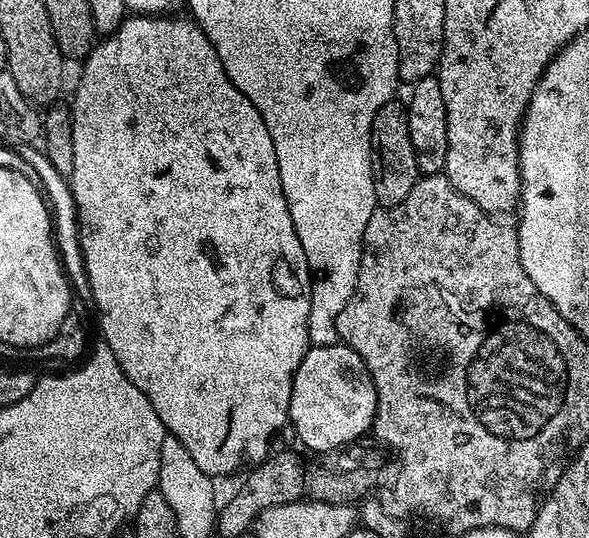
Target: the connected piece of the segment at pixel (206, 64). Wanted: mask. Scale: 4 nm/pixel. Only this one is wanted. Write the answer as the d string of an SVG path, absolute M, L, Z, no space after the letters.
M128 16L128 17L126 17L126 18L124 18L124 19L123 19L123 22L122 22L122 23L121 23L121 24L120 24L120 26L119 26L119 27L117 27L117 29L116 29L116 30L115 30L115 33L114 33L114 34L108 34L108 35L106 35L106 37L104 37L104 38L103 38L103 39L102 39L102 41L100 41L100 42L99 42L99 43L98 43L98 44L95 44L95 45L93 45L93 46L92 46L92 48L91 48L91 51L90 51L90 54L88 54L88 55L87 55L87 57L85 57L85 58L83 58L83 59L82 59L82 62L81 62L81 65L83 65L83 71L81 71L81 72L80 72L80 74L79 74L79 83L77 83L77 84L76 84L76 86L75 86L75 99L73 99L73 100L72 100L72 102L69 102L69 109L70 109L70 111L71 111L71 123L72 123L72 124L73 124L73 176L72 176L72 177L71 177L71 179L69 179L69 183L70 183L70 188L71 188L71 192L72 192L72 196L73 196L73 200L74 200L74 201L75 201L75 204L76 204L76 220L77 220L77 222L78 222L78 228L79 228L79 242L80 242L80 250L81 250L81 252L82 252L82 253L83 253L83 258L84 258L84 266L85 266L85 272L86 272L86 273L87 273L87 274L88 274L88 282L89 282L89 288L90 288L90 289L91 289L91 292L92 292L92 303L93 303L93 309L94 309L94 308L95 308L95 310L96 310L96 312L97 312L97 313L99 313L99 330L100 330L100 332L101 332L101 333L103 333L103 338L102 338L102 341L103 341L103 342L104 342L104 343L105 343L105 345L107 345L107 346L108 346L108 347L109 347L109 348L110 348L110 350L111 350L111 351L112 351L112 352L113 352L113 356L117 356L117 364L118 364L118 365L119 365L119 367L120 367L120 368L121 368L121 372L125 372L125 376L129 376L129 380L133 380L133 384L137 384L137 388L141 388L141 392L145 392L145 396L146 396L146 397L147 397L147 399L148 399L148 400L149 400L149 404L153 404L153 412L157 412L157 416L161 416L161 424L162 424L162 425L163 425L163 427L165 427L165 428L166 428L166 430L167 430L167 433L168 433L168 435L170 435L170 437L173 437L173 438L176 438L176 439L177 439L177 440L181 440L181 444L185 444L185 448L186 448L186 450L187 450L187 451L189 451L189 456L193 456L193 461L194 461L194 462L196 462L196 464L197 464L197 468L201 468L201 472L205 472L205 473L206 473L206 474L209 474L209 475L212 475L212 476L218 476L218 474L235 474L235 473L237 473L237 472L238 472L238 470L239 470L239 469L241 469L241 468L242 468L242 466L247 466L247 467L246 467L246 468L251 468L251 467L254 467L254 466L255 466L255 465L256 465L256 464L258 464L258 463L261 463L261 462L264 462L264 460L265 460L265 459L266 459L266 458L268 458L268 456L269 456L269 451L270 451L270 450L267 450L267 449L269 449L269 448L270 448L270 446L271 446L271 437L273 437L273 436L274 436L274 434L275 434L275 433L277 433L277 432L278 432L278 430L279 430L279 429L281 429L281 428L282 428L282 426L284 426L284 427L286 427L286 426L287 426L287 425L288 425L288 422L289 422L289 419L288 419L288 416L287 416L287 413L288 413L288 412L289 412L289 400L290 400L290 399L291 399L291 393L292 393L292 392L293 392L293 376L294 376L294 375L295 375L295 373L296 373L296 372L297 372L297 368L298 368L298 367L299 367L299 365L300 365L300 364L301 364L301 360L302 360L302 359L303 359L303 357L304 357L304 356L305 356L305 352L306 352L306 351L307 351L307 349L308 349L308 348L309 348L309 343L308 343L308 340L307 340L307 321L308 321L308 320L309 320L309 304L310 304L310 303L311 303L311 270L310 270L310 268L308 268L308 266L307 266L307 261L306 261L306 260L305 260L305 252L304 252L304 251L303 251L303 249L302 249L302 248L301 248L301 240L297 240L297 228L293 228L293 216L289 216L289 204L285 204L285 192L281 192L281 176L280 176L280 175L279 175L279 173L278 173L278 172L277 172L277 152L276 152L276 151L275 151L275 149L274 149L274 148L273 148L273 136L269 136L269 128L265 128L265 120L261 120L261 112L257 112L257 108L253 108L253 104L252 104L252 103L251 103L251 102L250 102L250 100L249 100L249 99L248 99L248 98L246 98L246 97L245 97L245 95L244 95L244 94L242 94L242 93L241 93L241 91L239 91L239 90L238 90L238 89L237 89L237 87L236 87L236 86L235 86L235 85L233 85L233 84L232 84L232 83L231 83L231 81L229 81L229 79L227 79L227 73L226 73L226 72L225 72L225 68L224 68L224 67L223 67L223 65L222 65L222 64L221 64L221 60L220 60L220 59L219 59L219 57L218 57L218 56L217 56L217 52L216 52L216 51L215 51L215 49L214 49L214 48L213 48L213 44L209 44L209 40L208 40L208 39L207 39L207 37L206 37L206 36L205 36L205 32L204 32L204 31L203 31L203 30L202 30L202 29L201 29L201 27L199 27L199 25L198 25L198 24L197 24L197 23L196 23L196 22L195 22L195 21L194 21L194 20L192 20L192 19L191 19L191 18L190 18L190 17L187 17L187 16L184 16L184 18L179 18L179 17L180 17L180 16Z

